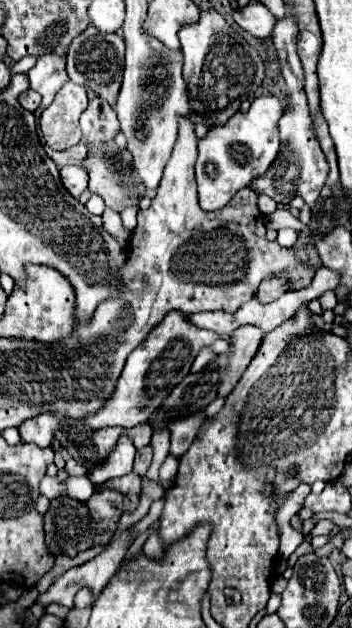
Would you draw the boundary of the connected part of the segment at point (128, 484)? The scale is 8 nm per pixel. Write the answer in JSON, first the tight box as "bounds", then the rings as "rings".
{"bounds":[97,474,141,494],"rings":[[[125,474],[125,476],[112,478],[103,484],[97,486],[97,490],[103,490],[105,486],[117,490],[117,492],[123,492],[123,494],[139,494],[141,490],[141,480],[137,474]]]}

